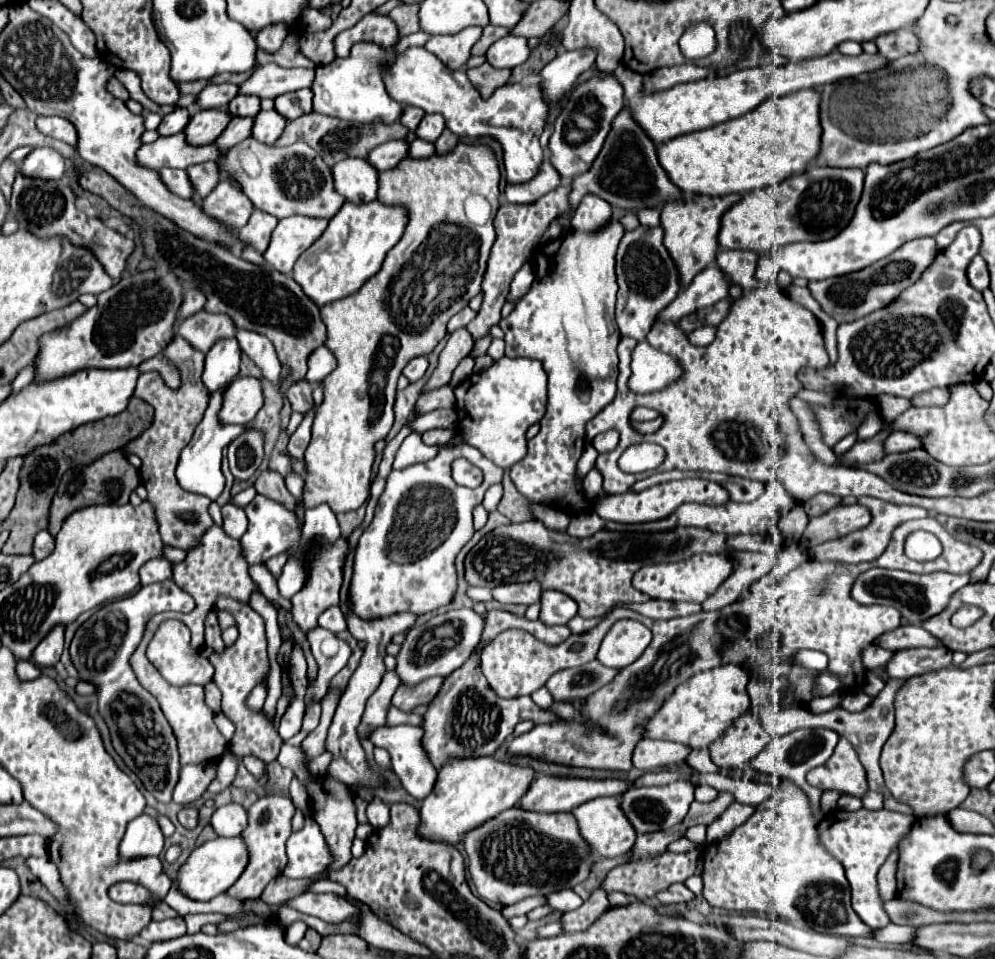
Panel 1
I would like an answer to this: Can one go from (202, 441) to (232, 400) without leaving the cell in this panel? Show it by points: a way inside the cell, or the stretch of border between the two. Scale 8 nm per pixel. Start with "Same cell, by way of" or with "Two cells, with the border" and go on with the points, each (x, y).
Two cells, with the border (224, 391), (222, 397), (222, 406), (218, 413), (219, 422), (222, 425), (234, 424), (245, 426)

